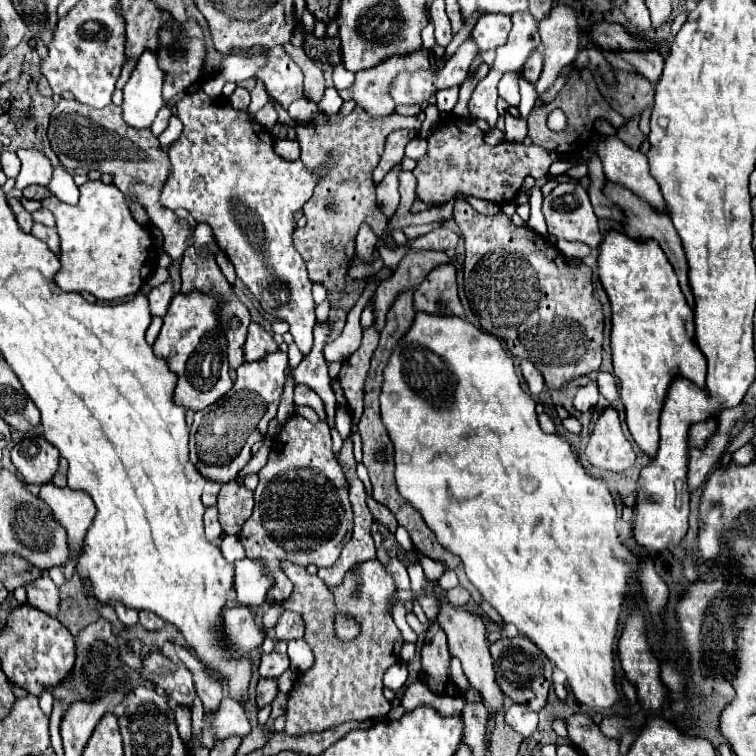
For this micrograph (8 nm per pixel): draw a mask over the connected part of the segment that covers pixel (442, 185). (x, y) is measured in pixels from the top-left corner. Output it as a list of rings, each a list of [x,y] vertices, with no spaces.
[[[448,118],[438,124],[438,128],[428,138],[428,154],[422,156],[412,170],[416,176],[416,194],[428,206],[442,206],[456,194],[470,194],[480,200],[494,204],[504,204],[514,200],[526,176],[544,178],[558,154],[546,152],[540,146],[524,146],[502,142],[498,146],[488,146],[484,142],[484,132],[470,120]]]

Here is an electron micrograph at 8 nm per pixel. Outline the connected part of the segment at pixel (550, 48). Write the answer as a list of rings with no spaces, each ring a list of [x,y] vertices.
[[[558,4],[552,8],[550,16],[538,24],[542,38],[543,69],[536,82],[536,94],[546,92],[562,68],[570,66],[578,56],[580,44],[580,22],[572,6]]]

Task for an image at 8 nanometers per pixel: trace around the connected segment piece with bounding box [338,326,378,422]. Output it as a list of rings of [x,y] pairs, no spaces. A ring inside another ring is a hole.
[[[370,326],[368,330],[364,330],[360,348],[342,364],[342,370],[340,370],[340,376],[338,376],[340,386],[344,390],[344,396],[348,400],[348,406],[352,410],[356,422],[362,416],[362,406],[364,406],[364,380],[368,376],[370,358],[374,354],[376,346],[378,346],[378,332],[374,330],[374,326]]]

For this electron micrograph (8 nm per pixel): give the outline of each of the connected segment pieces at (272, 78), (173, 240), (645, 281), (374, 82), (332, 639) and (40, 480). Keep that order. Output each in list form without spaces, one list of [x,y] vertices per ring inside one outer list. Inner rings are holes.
[[[282,46],[276,48],[250,48],[250,50],[234,50],[232,54],[254,58],[264,56],[266,64],[256,72],[256,78],[264,82],[266,92],[284,108],[302,98],[302,70],[294,64],[288,52]]]
[[[60,100],[50,116],[48,140],[66,170],[72,172],[76,168],[96,168],[102,174],[110,174],[112,184],[118,186],[126,196],[132,196],[140,204],[146,204],[150,222],[162,232],[160,234],[156,228],[152,228],[152,236],[154,240],[158,240],[158,244],[164,236],[164,252],[172,260],[180,260],[184,250],[192,246],[192,228],[184,220],[178,220],[174,212],[162,210],[158,204],[162,184],[166,182],[170,170],[170,160],[168,154],[160,150],[158,138],[152,136],[150,128],[130,128],[122,120],[120,106],[114,104],[94,110],[76,100]]]
[[[610,230],[600,244],[596,274],[612,308],[610,348],[614,376],[620,380],[620,398],[626,406],[626,422],[636,444],[654,456],[658,448],[658,418],[666,390],[676,374],[704,388],[706,358],[692,342],[694,314],[688,306],[674,268],[654,240],[638,244],[626,234]]]
[[[424,48],[408,52],[406,56],[388,56],[382,64],[360,70],[352,88],[340,90],[338,94],[344,100],[356,100],[356,104],[372,116],[386,116],[396,108],[394,100],[390,100],[390,80],[394,80],[398,72],[414,72],[422,68],[428,68],[428,50]]]
[[[366,560],[354,564],[344,576],[344,584],[328,590],[318,576],[310,576],[304,566],[282,562],[286,576],[294,584],[294,594],[286,600],[272,602],[270,606],[282,606],[294,610],[304,620],[304,640],[314,652],[314,664],[300,674],[300,680],[288,692],[286,704],[286,728],[290,736],[308,732],[322,732],[334,728],[346,720],[370,720],[390,712],[390,704],[384,698],[382,676],[400,660],[404,638],[390,614],[390,598],[396,592],[392,574],[380,564],[380,560]],[[334,612],[346,612],[360,620],[360,636],[342,642],[334,636]]]
[[[32,436],[20,440],[12,448],[12,464],[26,484],[40,486],[52,482],[52,476],[58,470],[58,450],[42,440],[42,436]]]

